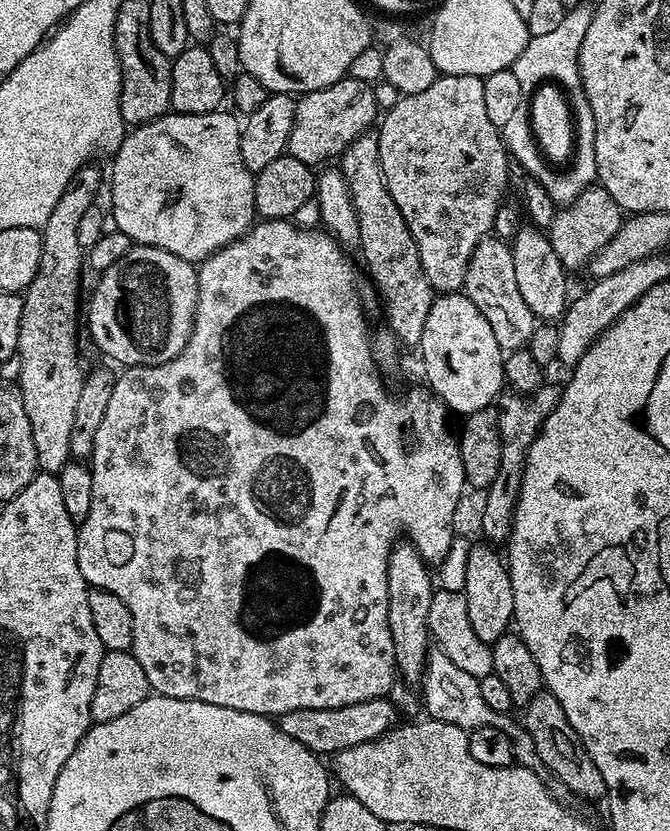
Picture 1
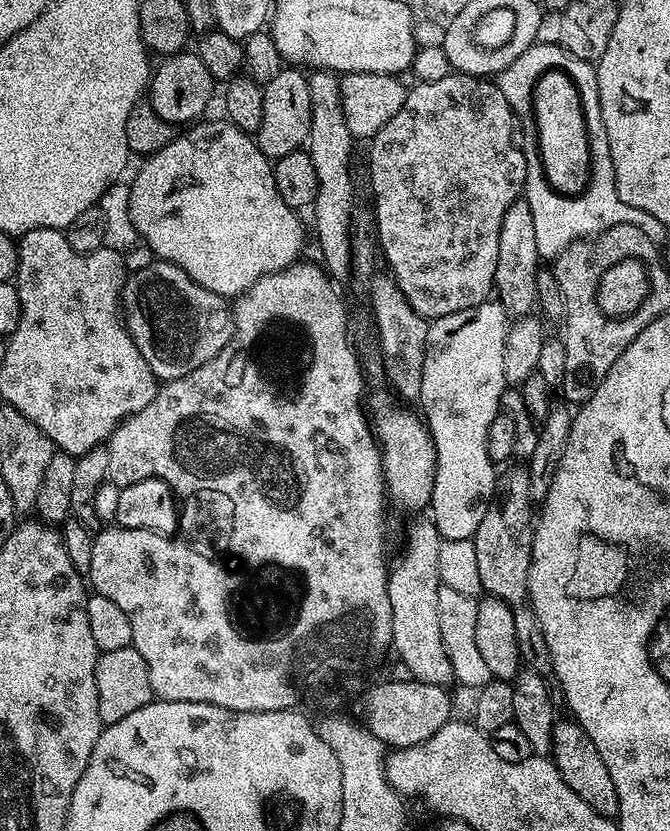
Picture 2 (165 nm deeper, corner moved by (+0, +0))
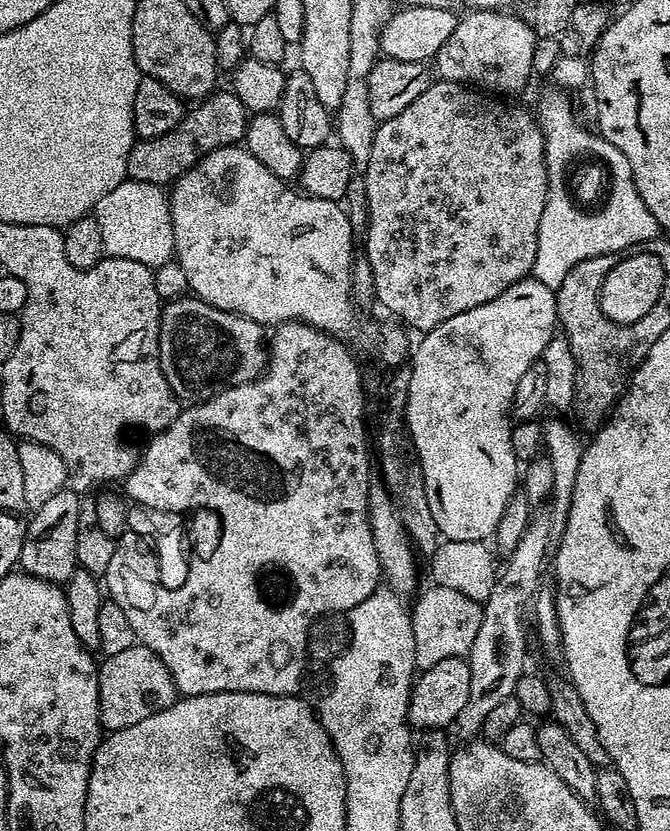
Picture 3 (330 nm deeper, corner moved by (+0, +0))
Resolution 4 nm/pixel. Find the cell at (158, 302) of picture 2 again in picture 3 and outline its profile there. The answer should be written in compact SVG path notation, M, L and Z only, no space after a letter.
M195 295L179 296L177 300L167 301L160 309L160 365L166 374L166 382L181 401L209 400L224 388L250 383L265 371L269 357L265 348L265 325L233 312L218 310L206 301L196 299Z

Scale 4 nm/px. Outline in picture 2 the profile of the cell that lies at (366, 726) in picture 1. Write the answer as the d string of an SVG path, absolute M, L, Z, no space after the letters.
M411 678L404 680L388 680L385 684L375 683L362 696L364 700L364 716L362 723L389 749L418 746L430 738L430 734L438 734L442 726L453 719L452 696L443 684L431 684Z

